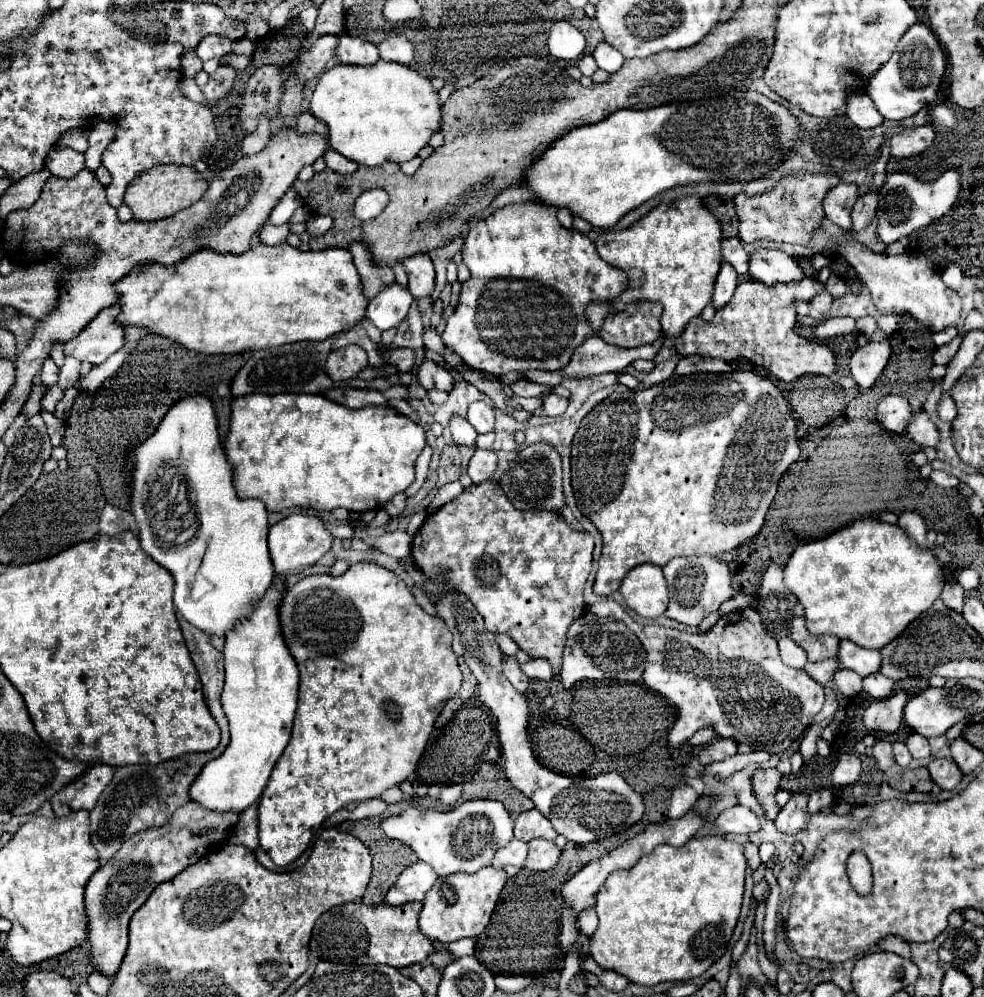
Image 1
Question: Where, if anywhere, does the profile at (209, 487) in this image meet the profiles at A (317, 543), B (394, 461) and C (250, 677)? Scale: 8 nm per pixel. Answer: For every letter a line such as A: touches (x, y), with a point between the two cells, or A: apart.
A: touches (269, 552)
B: touches (233, 480)
C: touches (248, 613)

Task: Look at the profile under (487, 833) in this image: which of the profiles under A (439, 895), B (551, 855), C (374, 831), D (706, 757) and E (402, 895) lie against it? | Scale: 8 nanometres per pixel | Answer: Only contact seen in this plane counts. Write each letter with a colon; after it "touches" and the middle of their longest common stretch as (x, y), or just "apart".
A: touches (464, 872)
B: apart
C: touches (397, 840)
D: apart
E: touches (429, 865)

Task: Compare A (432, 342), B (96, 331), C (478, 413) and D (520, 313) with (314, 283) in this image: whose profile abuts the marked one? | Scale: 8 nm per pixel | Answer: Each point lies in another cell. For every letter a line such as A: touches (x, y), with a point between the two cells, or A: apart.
A: apart
B: touches (118, 316)
C: apart
D: apart

